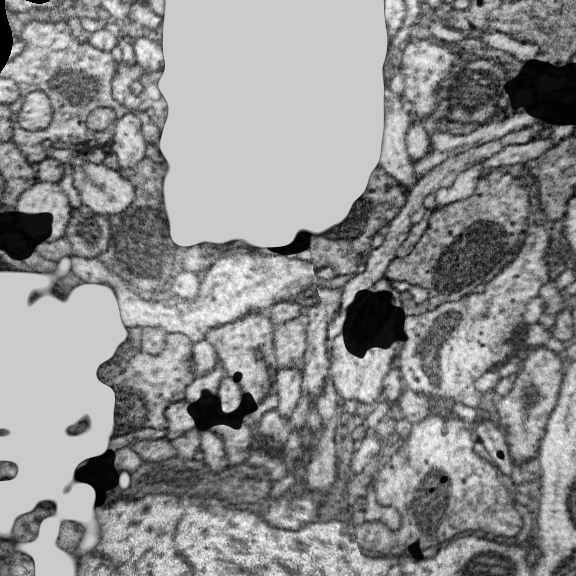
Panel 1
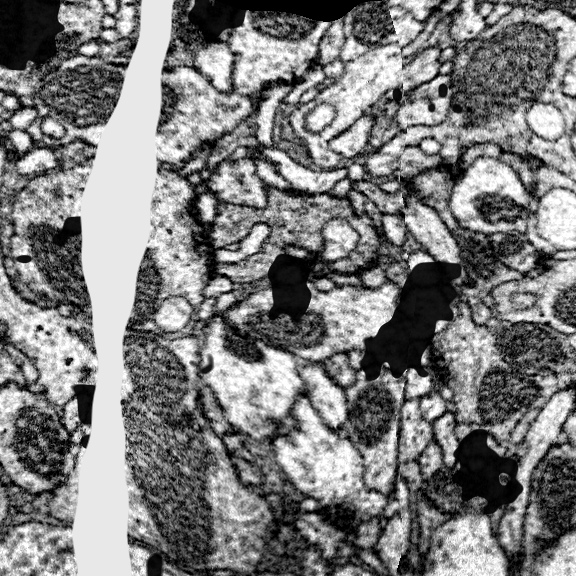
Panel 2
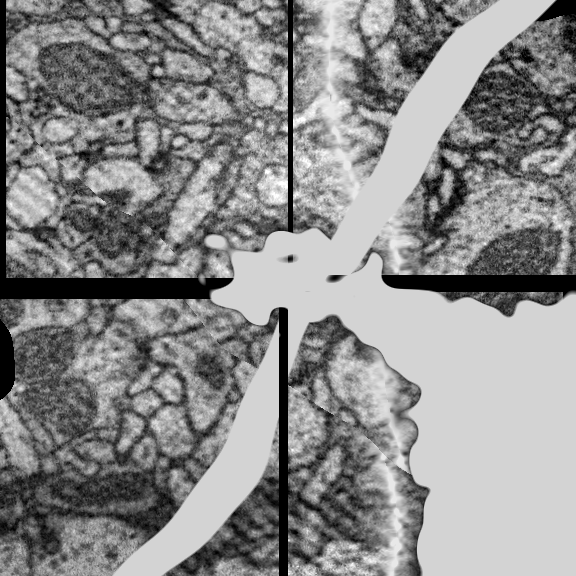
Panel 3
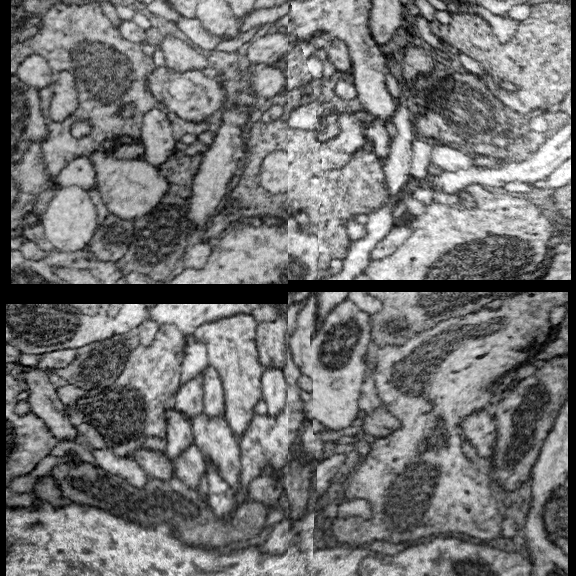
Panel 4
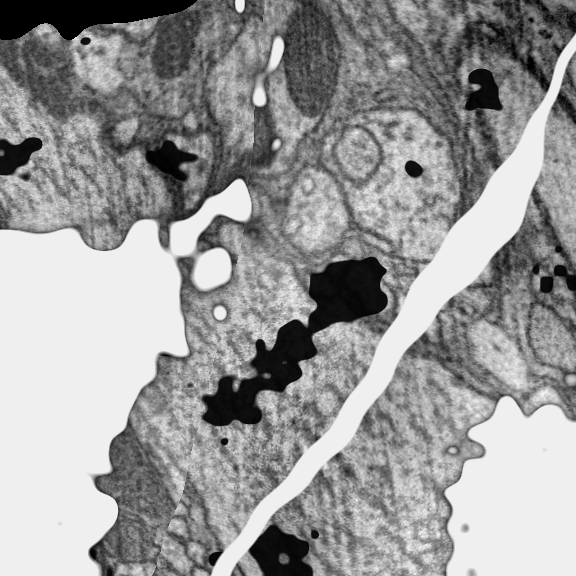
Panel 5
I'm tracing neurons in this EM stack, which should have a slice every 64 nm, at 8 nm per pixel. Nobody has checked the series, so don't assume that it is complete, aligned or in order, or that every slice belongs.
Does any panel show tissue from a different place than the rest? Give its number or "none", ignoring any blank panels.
5

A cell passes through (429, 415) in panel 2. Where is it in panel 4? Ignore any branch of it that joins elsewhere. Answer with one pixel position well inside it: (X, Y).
(188, 402)

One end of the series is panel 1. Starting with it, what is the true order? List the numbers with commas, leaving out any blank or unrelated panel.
1, 4, 3, 2

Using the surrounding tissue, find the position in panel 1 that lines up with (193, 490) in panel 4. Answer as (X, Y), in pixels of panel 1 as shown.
(186, 464)

